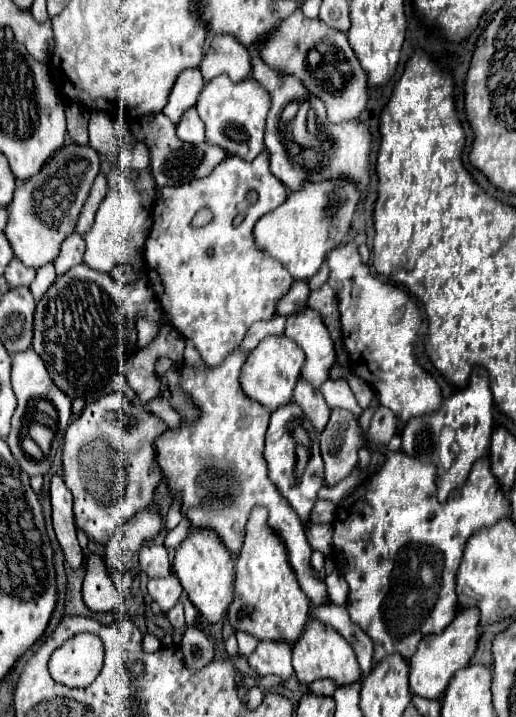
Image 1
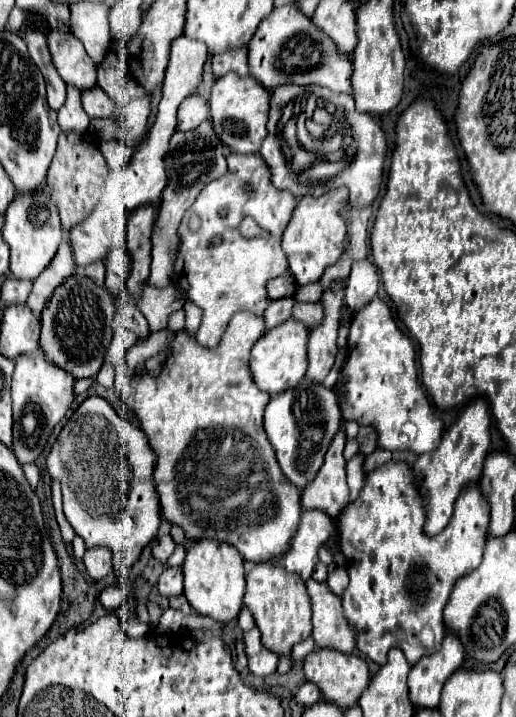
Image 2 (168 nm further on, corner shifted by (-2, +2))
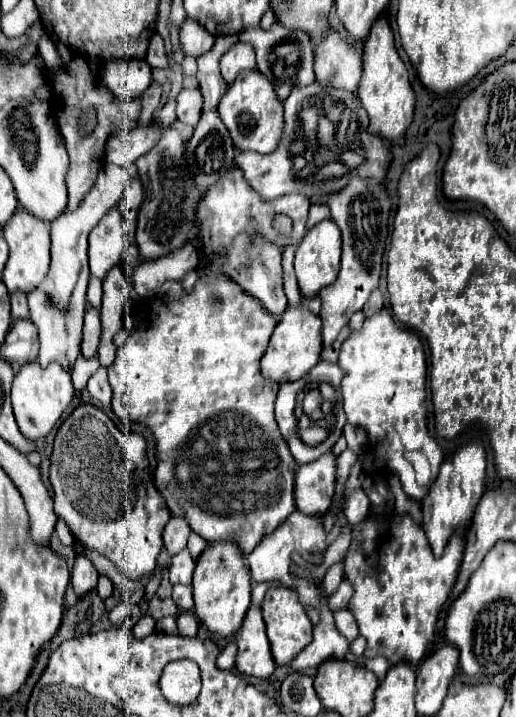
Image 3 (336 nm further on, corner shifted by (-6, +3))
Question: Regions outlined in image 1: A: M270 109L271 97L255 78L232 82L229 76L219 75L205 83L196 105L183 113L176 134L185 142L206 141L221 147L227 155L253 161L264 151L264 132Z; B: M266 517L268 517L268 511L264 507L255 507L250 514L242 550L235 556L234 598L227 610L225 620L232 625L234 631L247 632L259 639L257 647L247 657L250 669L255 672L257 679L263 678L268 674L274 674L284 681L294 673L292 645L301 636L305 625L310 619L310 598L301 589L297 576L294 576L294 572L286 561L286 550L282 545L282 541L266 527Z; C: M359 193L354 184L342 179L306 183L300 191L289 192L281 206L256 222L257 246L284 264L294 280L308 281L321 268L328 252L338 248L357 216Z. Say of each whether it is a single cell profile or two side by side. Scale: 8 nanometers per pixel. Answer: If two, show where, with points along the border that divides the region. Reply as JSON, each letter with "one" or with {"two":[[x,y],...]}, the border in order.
{"A":{"two":[[196,105],[195,109],[203,125],[206,140]]},"B":{"two":[[259,640],[263,638],[275,639],[292,644]]},"C":"one"}

